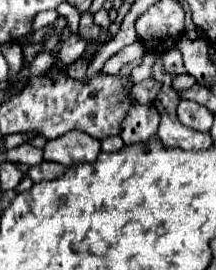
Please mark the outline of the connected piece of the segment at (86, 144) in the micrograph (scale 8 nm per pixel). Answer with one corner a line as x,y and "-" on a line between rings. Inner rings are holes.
77,131
47,141
43,151
45,151
45,161
55,161
69,167
69,165
95,161
97,155
101,153
101,143
95,137

